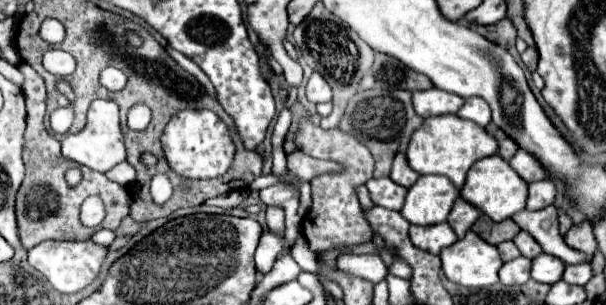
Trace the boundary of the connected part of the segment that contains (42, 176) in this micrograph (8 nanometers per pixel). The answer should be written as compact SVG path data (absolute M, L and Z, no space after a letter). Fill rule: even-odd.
M26 62L18 64L20 72L24 74L24 98L26 98L26 108L28 108L28 126L26 126L26 152L24 152L24 164L26 164L26 176L24 182L18 190L16 196L16 216L18 216L18 228L20 228L20 240L24 248L34 248L36 244L44 240L90 240L94 234L92 228L86 228L80 224L80 206L84 198L90 194L98 194L104 204L106 204L106 218L100 228L110 228L116 230L120 226L120 220L128 216L130 212L130 192L116 184L110 182L102 172L90 170L88 166L82 166L84 180L70 188L64 180L64 172L76 162L70 162L68 158L62 156L60 152L60 142L48 134L44 126L44 112L46 112L46 88L44 80L40 74L28 66Z

